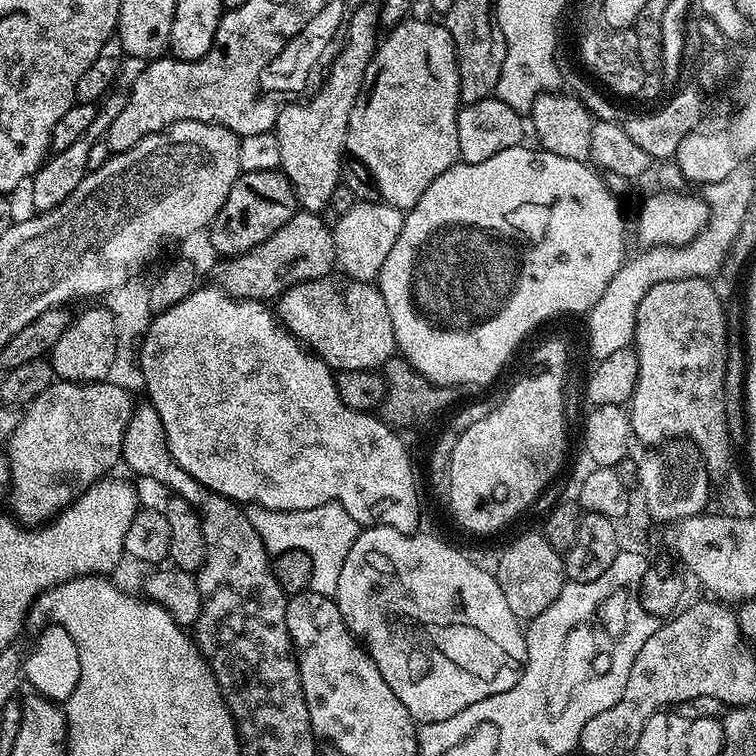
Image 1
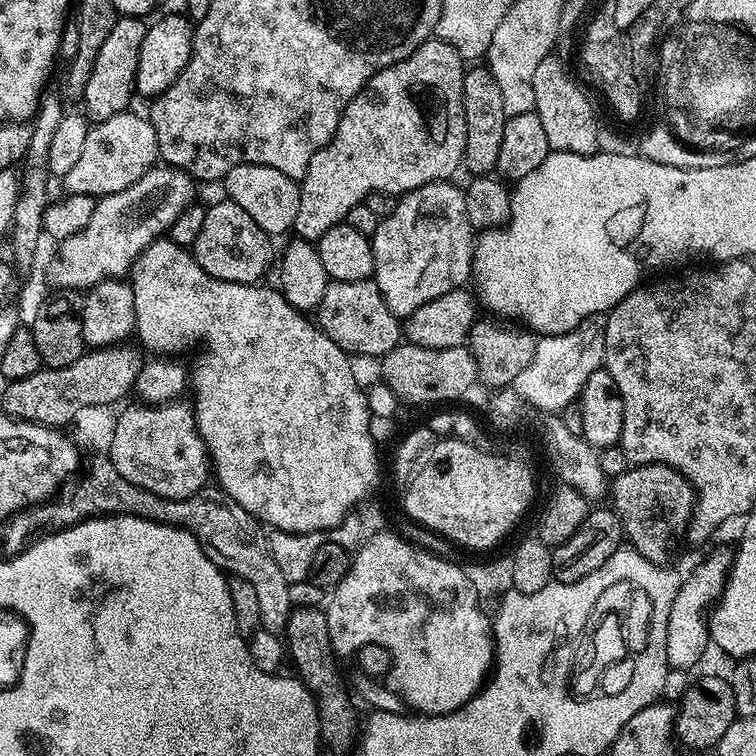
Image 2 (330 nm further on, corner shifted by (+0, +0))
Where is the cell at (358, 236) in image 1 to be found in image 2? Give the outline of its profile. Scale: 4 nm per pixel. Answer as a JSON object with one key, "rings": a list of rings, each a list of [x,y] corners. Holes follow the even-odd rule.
{"rings":[[[439,180],[413,192],[403,193],[396,201],[394,214],[382,220],[378,230],[370,238],[373,250],[372,276],[386,306],[390,306],[395,316],[406,318],[411,312],[418,310],[418,306],[426,306],[426,302],[434,302],[434,298],[442,298],[442,294],[469,283],[472,275],[474,225],[470,218],[466,218],[464,188],[455,188],[454,185],[455,183]]]}

